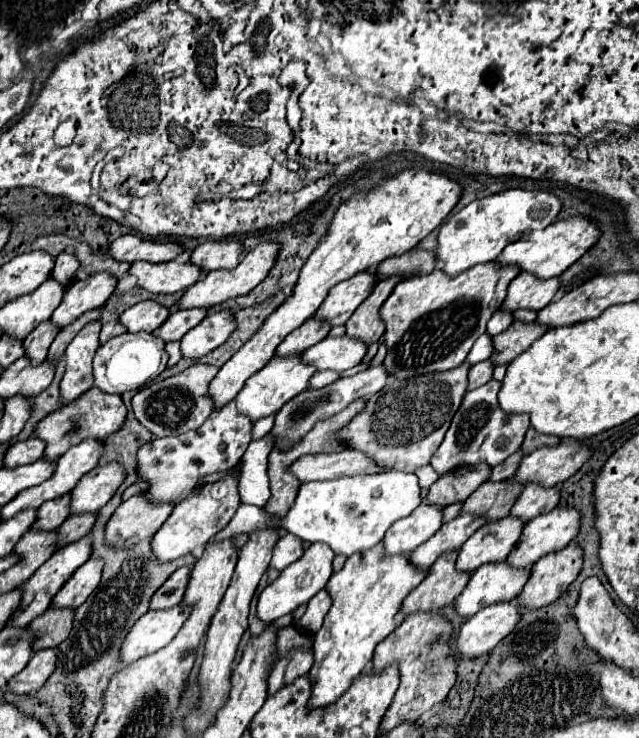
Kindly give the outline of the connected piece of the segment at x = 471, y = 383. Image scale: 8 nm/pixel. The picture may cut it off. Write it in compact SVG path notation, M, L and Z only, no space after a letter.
M482 360L482 362L474 364L468 372L468 390L484 386L492 378L492 372L494 372L492 360Z

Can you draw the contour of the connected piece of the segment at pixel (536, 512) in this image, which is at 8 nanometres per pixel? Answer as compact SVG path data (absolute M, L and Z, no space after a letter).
M528 484L524 488L524 492L520 494L518 502L512 508L512 514L522 518L524 522L530 522L532 518L550 512L558 506L560 502L560 488L552 486L552 488L544 488L540 484Z

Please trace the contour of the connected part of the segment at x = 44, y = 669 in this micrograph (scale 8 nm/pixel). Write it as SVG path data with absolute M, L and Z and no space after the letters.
M54 648L34 652L28 666L20 674L16 674L12 682L8 682L8 690L12 690L14 694L34 694L46 684L46 680L56 668L56 662L58 658Z

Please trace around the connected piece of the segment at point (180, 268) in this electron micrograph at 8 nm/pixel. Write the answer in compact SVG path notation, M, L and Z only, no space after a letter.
M178 260L164 264L134 262L130 274L138 278L140 288L152 294L174 294L178 290L186 290L188 286L196 284L202 274L202 268L194 266L192 262L178 264Z

